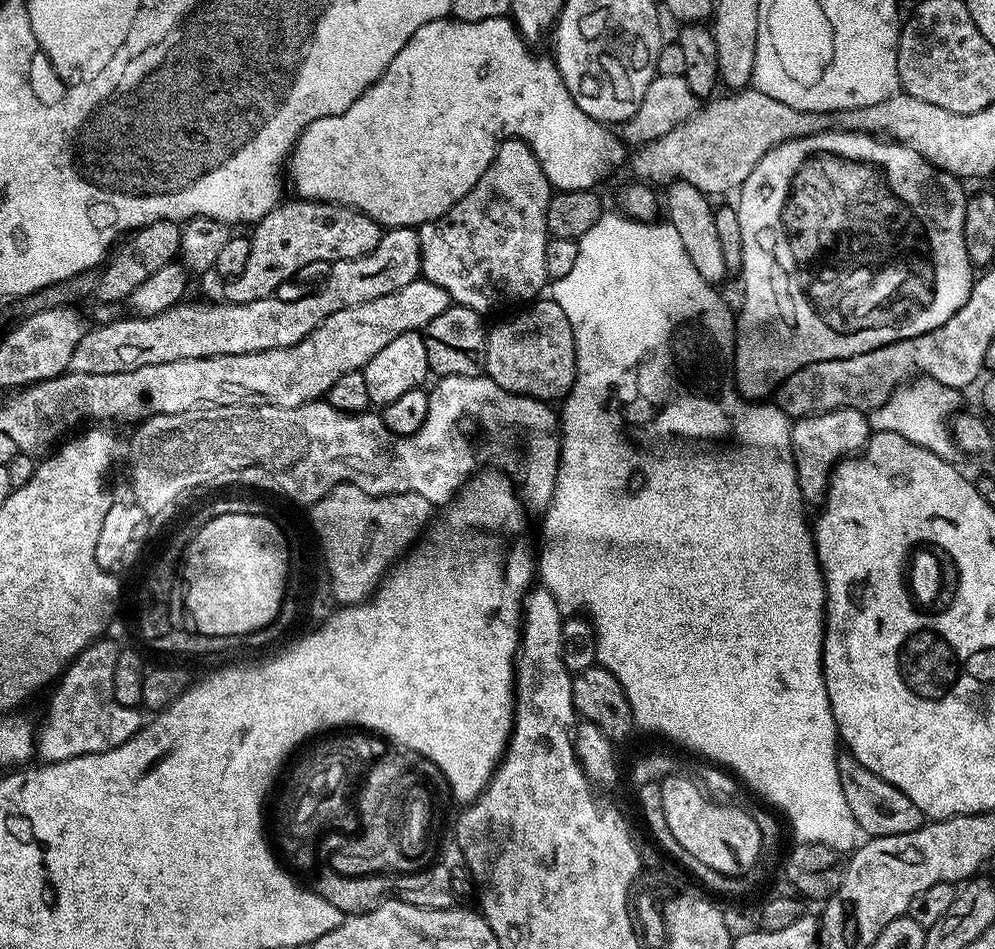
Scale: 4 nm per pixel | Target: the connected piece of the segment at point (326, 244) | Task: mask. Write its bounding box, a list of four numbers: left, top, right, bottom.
[223,199,382,304]

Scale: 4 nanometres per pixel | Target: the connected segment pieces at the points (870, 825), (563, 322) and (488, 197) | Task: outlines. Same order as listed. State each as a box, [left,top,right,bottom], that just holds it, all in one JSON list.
[[836,754,926,837],[485,298,576,402],[420,138,554,314]]

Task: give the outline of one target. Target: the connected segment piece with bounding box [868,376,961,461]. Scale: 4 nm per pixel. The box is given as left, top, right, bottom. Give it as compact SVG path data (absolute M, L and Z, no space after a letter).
M920 376L901 385L886 403L873 409L868 416L869 424L873 431L898 433L907 441L938 454L944 460L955 461L958 449L952 437L950 417L961 407L960 396L957 389Z

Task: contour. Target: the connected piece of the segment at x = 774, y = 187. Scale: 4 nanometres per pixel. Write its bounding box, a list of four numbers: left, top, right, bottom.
[732,130,974,402]

